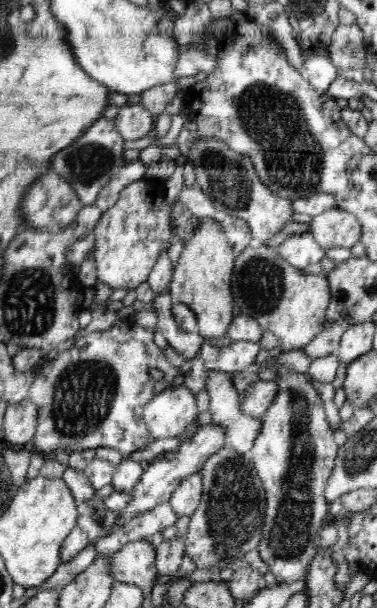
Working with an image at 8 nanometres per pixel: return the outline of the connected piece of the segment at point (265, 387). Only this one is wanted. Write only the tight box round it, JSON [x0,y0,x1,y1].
[241,379,279,417]

